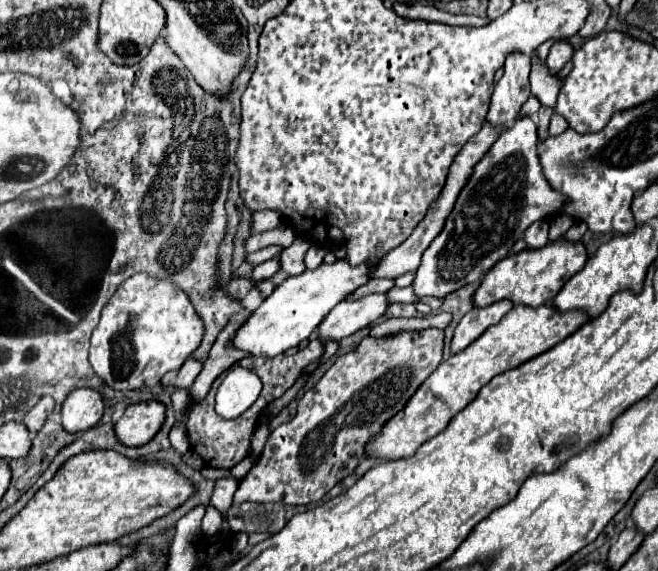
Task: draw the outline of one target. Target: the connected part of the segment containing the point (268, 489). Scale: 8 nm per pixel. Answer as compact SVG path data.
M441 329L365 337L353 351L337 357L319 383L299 399L297 415L267 437L257 463L239 481L233 503L317 503L333 485L353 473L365 443L405 407L417 387L441 363L441 355Z

